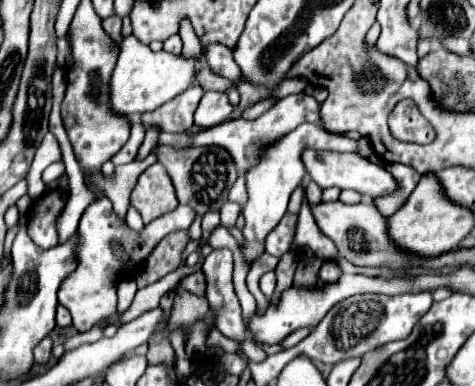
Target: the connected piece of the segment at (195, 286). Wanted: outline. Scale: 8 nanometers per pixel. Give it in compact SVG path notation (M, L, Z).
M201 271L193 273L193 275L185 277L177 287L185 287L187 291L191 291L195 295L205 295L205 277L203 277Z

